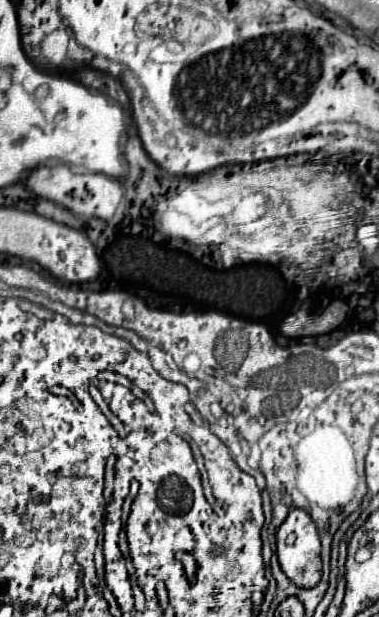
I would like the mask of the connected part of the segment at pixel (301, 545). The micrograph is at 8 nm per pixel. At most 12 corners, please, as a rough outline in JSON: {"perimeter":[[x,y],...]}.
{"perimeter":[[305,510],[277,532],[281,570],[299,588],[321,578],[321,540]]}

